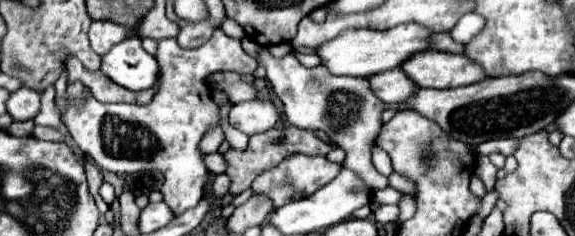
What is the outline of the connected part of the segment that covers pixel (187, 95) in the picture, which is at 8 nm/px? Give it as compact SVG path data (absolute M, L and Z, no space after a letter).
M220 28L214 32L214 36L206 44L194 50L182 50L174 38L160 40L156 60L160 64L160 88L154 94L150 104L146 106L104 104L104 102L98 102L90 92L86 92L88 88L82 82L72 82L68 84L68 90L66 90L68 106L66 110L60 110L60 118L62 118L62 124L68 128L70 136L74 138L74 142L82 148L82 152L88 154L102 170L121 174L123 177L126 174L151 170L164 172L164 178L166 178L162 186L164 202L172 208L174 216L180 216L184 214L184 210L190 210L202 200L202 190L208 180L208 170L202 162L202 152L198 150L198 142L210 126L218 124L218 106L212 102L206 76L212 72L220 72L220 70L252 74L258 64L254 58L250 58L242 50L240 40L228 38Z

